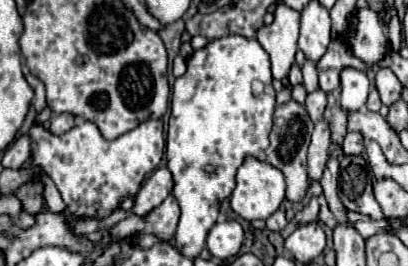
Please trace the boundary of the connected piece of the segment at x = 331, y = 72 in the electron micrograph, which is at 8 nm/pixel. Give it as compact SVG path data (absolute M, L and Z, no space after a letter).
M331 39L325 55L315 63L317 73L319 73L319 89L329 93L333 89L339 89L339 71L343 67L359 67L361 71L365 71L365 63L361 59L355 59L355 55L351 55L351 49L339 41L339 39Z

